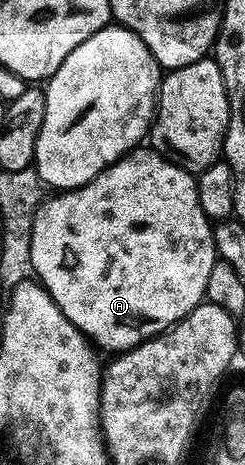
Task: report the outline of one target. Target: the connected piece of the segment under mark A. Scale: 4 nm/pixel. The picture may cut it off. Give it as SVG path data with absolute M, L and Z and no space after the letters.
M137 147L122 159L115 161L106 171L99 173L90 183L77 189L57 192L49 201L47 198L41 204L39 211L34 215L34 227L30 235L32 271L44 286L44 290L54 299L54 303L58 303L62 315L66 315L66 319L70 319L70 323L74 323L74 327L78 327L78 331L82 331L93 346L101 350L116 349L112 351L133 349L135 345L140 345L151 337L157 337L158 334L177 325L187 313L194 311L194 307L198 307L205 300L204 292L206 283L210 280L210 270L218 260L212 227L213 222L209 221L208 216L202 211L202 203L198 203L196 177L181 165L175 165L157 153L155 149Z

